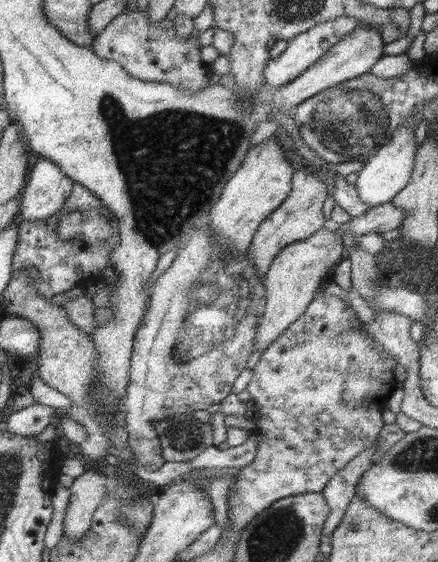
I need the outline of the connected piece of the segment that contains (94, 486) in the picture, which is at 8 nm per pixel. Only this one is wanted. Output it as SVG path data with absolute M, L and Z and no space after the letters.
M96 470L87 471L84 477L73 479L70 495L62 520L62 536L79 540L91 524L93 511L105 501L105 478Z

